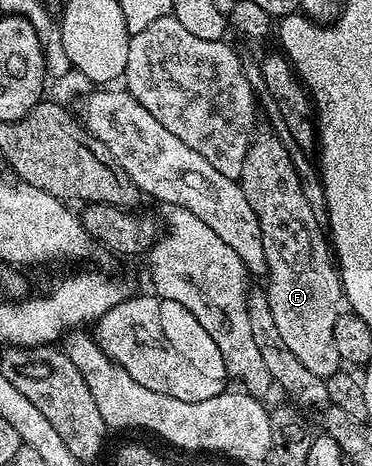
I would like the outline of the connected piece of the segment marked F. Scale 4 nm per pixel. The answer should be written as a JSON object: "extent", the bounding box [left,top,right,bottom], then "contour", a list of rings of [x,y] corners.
{"extent":[240,134,349,380],"contour":[[[258,134],[251,140],[240,183],[262,231],[262,249],[270,280],[264,291],[281,345],[309,373],[325,380],[341,369],[335,326],[336,320],[349,311],[327,233],[316,222],[288,150],[275,135]]]}

